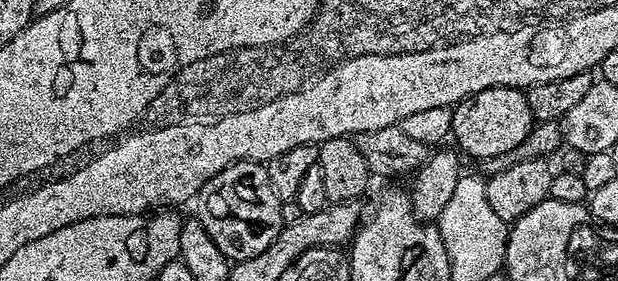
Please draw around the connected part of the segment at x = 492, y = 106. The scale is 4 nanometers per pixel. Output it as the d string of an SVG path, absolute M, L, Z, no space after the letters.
M488 88L471 94L466 100L452 105L452 139L466 157L474 156L477 162L495 158L515 150L527 138L534 126L531 106L527 106L527 95L519 88Z

